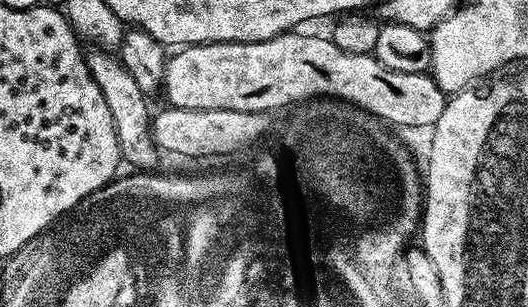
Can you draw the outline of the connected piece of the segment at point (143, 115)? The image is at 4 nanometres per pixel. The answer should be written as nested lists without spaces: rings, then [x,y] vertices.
[[[94,49],[87,55],[87,67],[91,77],[98,83],[98,89],[106,99],[106,107],[110,107],[110,115],[114,119],[114,131],[118,135],[120,155],[125,162],[132,164],[131,168],[136,171],[152,171],[162,158],[161,150],[156,148],[152,138],[152,122],[150,120],[149,98],[134,83],[134,79],[125,69],[122,62],[111,52]]]

